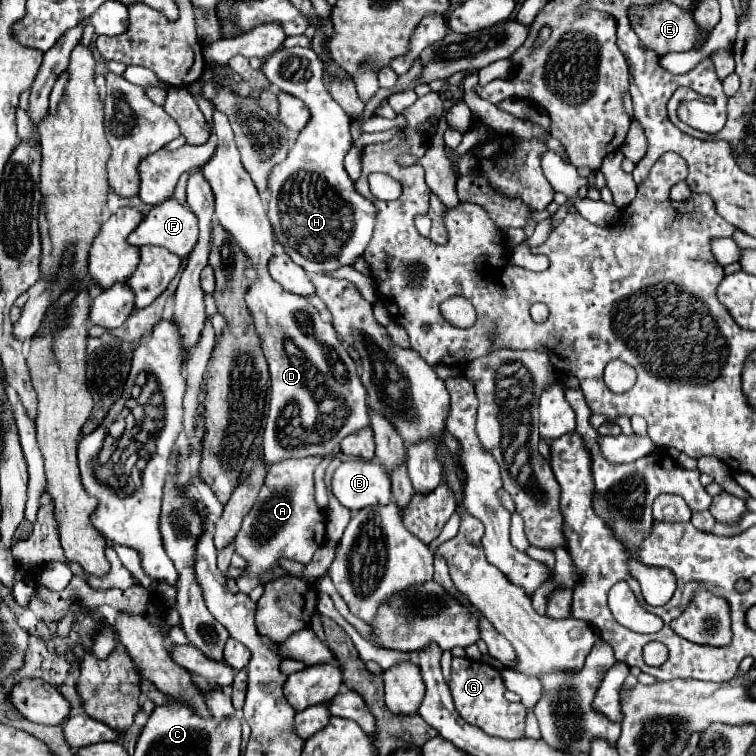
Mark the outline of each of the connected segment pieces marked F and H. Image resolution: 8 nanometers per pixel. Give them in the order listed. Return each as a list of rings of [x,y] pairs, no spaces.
[[[174,199],[152,207],[144,221],[130,233],[130,245],[160,245],[176,253],[178,257],[188,257],[198,241],[198,219],[190,209]]]
[[[292,47],[292,49],[280,49],[272,57],[266,59],[262,65],[262,73],[268,77],[272,85],[276,85],[280,91],[290,93],[306,103],[310,109],[310,123],[300,131],[294,147],[290,149],[288,157],[278,163],[270,175],[268,175],[268,187],[270,193],[278,199],[270,199],[270,209],[268,209],[268,219],[274,227],[274,235],[284,247],[286,255],[304,267],[306,273],[328,273],[336,271],[344,265],[354,265],[358,257],[364,255],[364,249],[372,237],[374,229],[374,217],[376,217],[376,207],[362,197],[354,189],[354,181],[348,177],[344,169],[344,157],[352,147],[352,137],[350,137],[350,117],[344,113],[344,109],[330,97],[328,89],[322,83],[322,63],[318,55],[308,49],[308,47]]]

